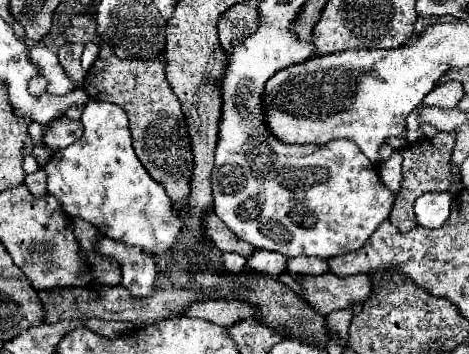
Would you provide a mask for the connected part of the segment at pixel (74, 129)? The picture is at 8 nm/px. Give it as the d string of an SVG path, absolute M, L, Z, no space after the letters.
M65 115L49 121L43 125L45 127L45 145L51 147L53 151L65 149L71 143L79 141L83 135L83 125L81 121L73 121Z

